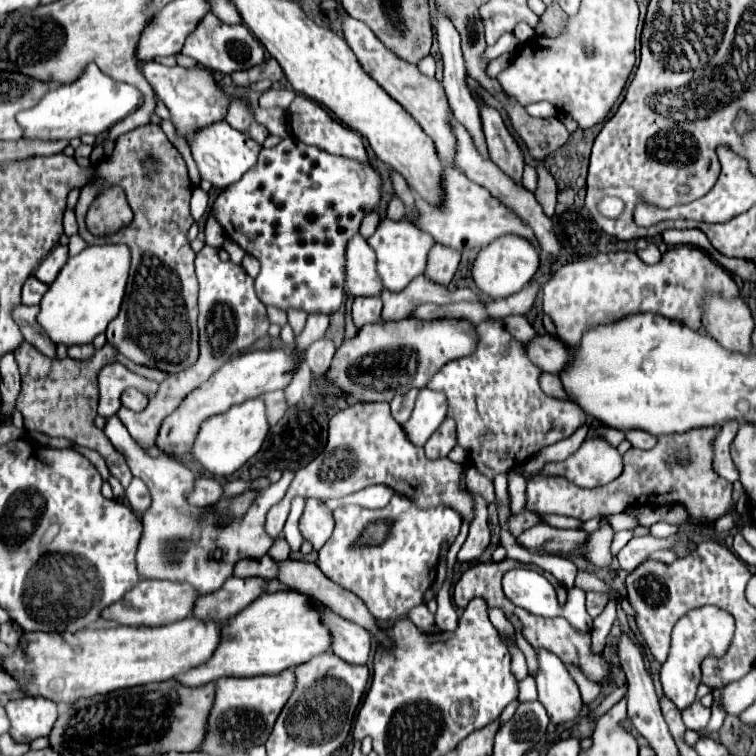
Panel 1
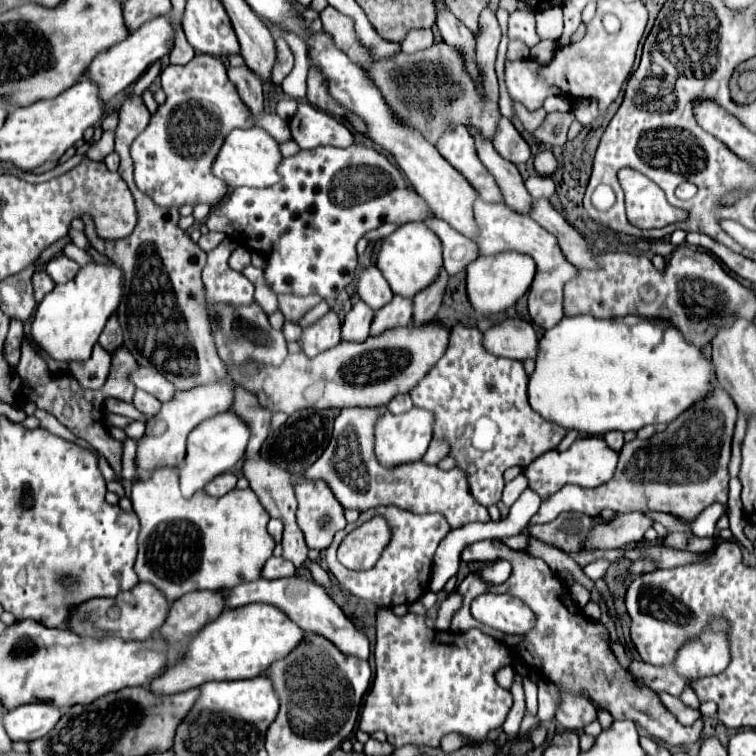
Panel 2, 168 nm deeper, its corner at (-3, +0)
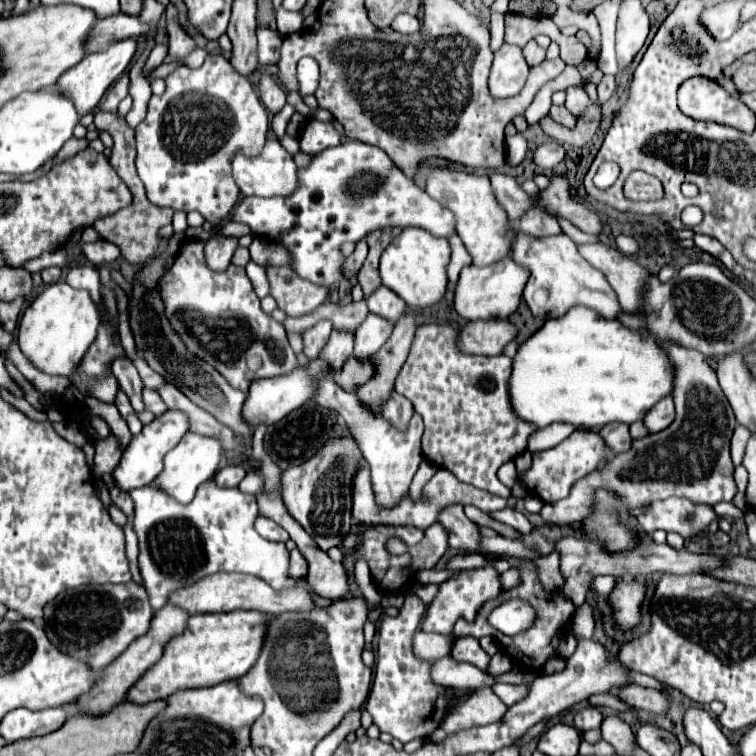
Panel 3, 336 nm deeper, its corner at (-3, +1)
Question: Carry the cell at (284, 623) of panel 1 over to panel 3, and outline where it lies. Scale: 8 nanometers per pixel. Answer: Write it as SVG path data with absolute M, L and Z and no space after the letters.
M259 611L191 615L185 633L167 643L163 657L131 687L127 699L143 705L155 699L167 699L181 689L211 687L223 681L241 679L259 659L263 637L267 637L267 621L269 617Z

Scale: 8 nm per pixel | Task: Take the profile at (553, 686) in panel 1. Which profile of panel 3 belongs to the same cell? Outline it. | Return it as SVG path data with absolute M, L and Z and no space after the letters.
M585 707L575 713L575 729L581 733L589 729L599 729L601 721L603 721L603 715L595 707Z

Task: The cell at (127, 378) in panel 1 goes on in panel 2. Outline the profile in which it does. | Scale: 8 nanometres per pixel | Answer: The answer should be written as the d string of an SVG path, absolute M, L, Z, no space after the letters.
M141 368L135 372L135 376L131 376L131 380L135 382L137 388L147 390L161 402L169 402L175 396L175 386L171 382L167 382L167 378L163 378L157 370Z

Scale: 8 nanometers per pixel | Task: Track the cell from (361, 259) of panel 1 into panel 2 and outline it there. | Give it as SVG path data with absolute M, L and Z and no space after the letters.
M367 266L359 276L359 296L371 308L379 310L391 302L393 292L377 266Z

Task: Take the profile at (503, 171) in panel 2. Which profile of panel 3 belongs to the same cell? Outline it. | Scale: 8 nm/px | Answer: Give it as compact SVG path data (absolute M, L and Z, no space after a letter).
M539 207L527 209L527 213L519 219L519 229L531 237L547 237L561 233L557 219Z

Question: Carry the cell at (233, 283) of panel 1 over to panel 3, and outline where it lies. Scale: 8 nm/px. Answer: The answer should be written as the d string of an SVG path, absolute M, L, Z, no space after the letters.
M217 237L205 243L205 263L217 273L227 271L237 249L237 237Z

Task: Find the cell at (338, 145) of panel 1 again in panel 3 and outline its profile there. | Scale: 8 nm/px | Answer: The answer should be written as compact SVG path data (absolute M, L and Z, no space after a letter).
M307 119L299 133L299 147L307 155L317 155L327 147L335 147L341 143L341 133L331 121Z

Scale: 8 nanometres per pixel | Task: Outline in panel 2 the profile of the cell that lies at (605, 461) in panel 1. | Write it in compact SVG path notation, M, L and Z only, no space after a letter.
M587 436L587 438L577 438L571 444L571 448L565 452L551 450L551 452L535 458L529 464L529 470L525 468L523 472L525 472L525 476L529 474L529 488L535 490L541 496L541 500L547 500L565 484L579 484L585 488L595 488L595 486L607 482L607 478L611 478L611 474L615 470L615 462L617 462L617 452L611 450L601 436Z

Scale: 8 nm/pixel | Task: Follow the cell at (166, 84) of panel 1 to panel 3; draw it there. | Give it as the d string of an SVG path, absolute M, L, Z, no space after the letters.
M207 55L199 69L181 65L165 77L165 83L165 93L161 97L151 97L147 117L135 127L137 175L143 181L151 203L181 209L185 213L199 211L209 223L219 225L223 219L227 219L239 199L239 187L231 177L231 157L235 151L257 155L263 149L269 129L267 111L251 83L239 75L223 55Z

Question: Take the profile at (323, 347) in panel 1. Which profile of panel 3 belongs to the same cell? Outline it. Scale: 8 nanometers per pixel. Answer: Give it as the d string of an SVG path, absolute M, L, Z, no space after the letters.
M323 319L323 321L319 321L317 325L313 325L311 329L307 329L303 333L303 353L309 359L317 359L319 357L319 353L327 345L327 337L331 335L331 329L333 329L331 321Z

